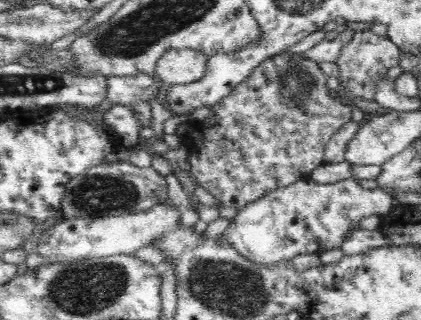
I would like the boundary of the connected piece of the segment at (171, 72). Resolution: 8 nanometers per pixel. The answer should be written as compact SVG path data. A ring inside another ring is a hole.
M172 49L160 57L156 72L166 86L195 83L207 73L208 59L204 52L195 49Z

